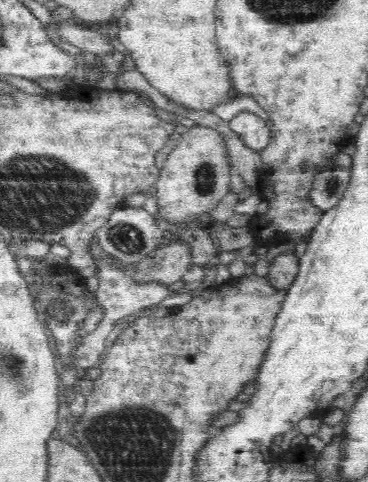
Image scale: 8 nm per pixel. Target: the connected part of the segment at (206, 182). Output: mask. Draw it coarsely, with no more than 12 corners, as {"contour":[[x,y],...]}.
{"contour":[[196,126],[180,136],[152,196],[182,225],[230,188],[226,142]]}

